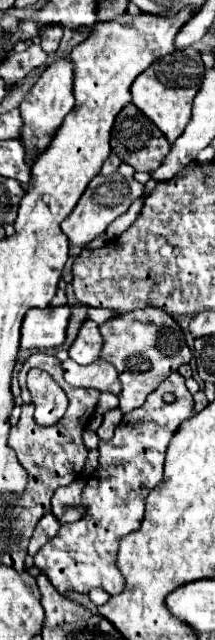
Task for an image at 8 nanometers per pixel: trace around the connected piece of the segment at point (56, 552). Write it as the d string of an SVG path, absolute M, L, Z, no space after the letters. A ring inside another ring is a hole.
M175 372L171 374L165 382L159 384L159 388L152 392L146 399L143 406L131 410L129 414L123 416L123 422L115 428L115 436L111 440L99 440L99 468L87 478L85 488L83 488L83 502L87 502L87 510L83 518L75 524L63 524L57 532L55 538L51 538L35 556L35 566L39 566L49 580L57 586L61 594L69 590L77 592L89 592L93 588L103 588L109 594L119 594L125 588L123 574L117 566L117 550L119 550L119 540L129 534L131 530L139 528L139 522L143 520L143 508L145 508L145 498L151 488L155 488L161 478L163 478L163 460L165 460L165 450L173 435L179 428L183 420L187 420L193 414L193 396L185 386L185 378ZM166 393L175 394L173 404L165 404L163 395Z

